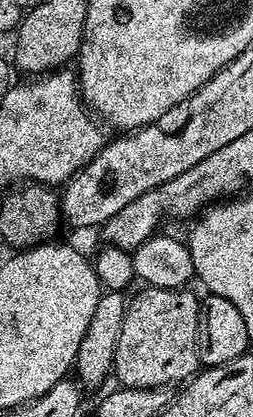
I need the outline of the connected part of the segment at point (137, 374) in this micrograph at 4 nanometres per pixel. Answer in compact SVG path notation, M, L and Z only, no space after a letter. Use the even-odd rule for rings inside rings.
M146 286L142 288L135 298L129 299L126 315L124 316L124 328L120 328L120 340L116 344L116 356L114 357L113 377L119 378L122 386L131 386L132 388L156 388L157 386L173 387L174 382L177 384L185 383L187 380L199 373L200 363L198 361L198 315L200 313L199 295L194 295L190 288L180 290L169 290L168 288L156 288L155 286Z

